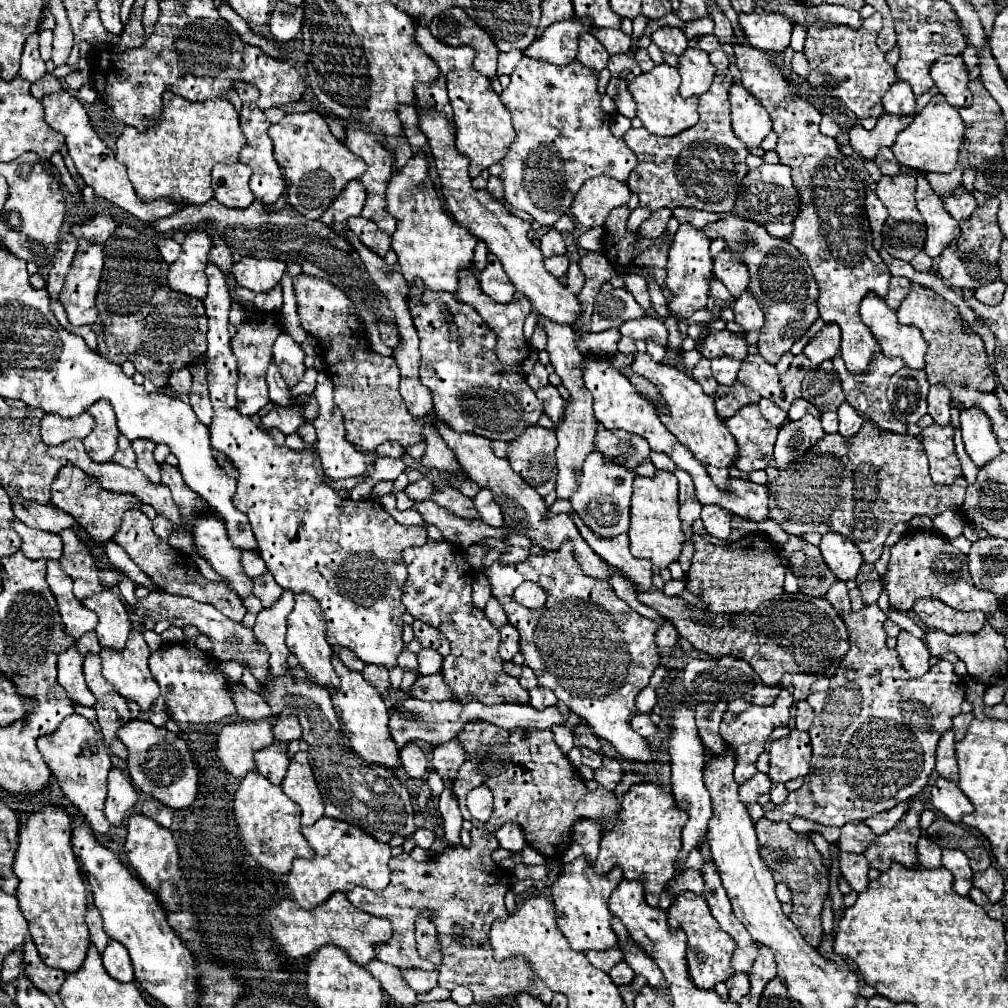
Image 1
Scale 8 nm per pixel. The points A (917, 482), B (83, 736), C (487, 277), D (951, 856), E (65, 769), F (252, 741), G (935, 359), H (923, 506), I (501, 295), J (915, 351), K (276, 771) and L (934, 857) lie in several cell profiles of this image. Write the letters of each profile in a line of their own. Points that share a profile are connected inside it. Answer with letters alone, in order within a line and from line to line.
A H
B E
C I
D
F
G
J
K
L

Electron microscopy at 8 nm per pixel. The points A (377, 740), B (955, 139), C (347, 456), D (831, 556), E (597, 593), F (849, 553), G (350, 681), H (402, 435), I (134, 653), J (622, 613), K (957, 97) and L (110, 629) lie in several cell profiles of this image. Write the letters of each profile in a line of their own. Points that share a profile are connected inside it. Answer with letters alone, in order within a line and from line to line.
A G
B
C
D F
E J
H
I
K
L

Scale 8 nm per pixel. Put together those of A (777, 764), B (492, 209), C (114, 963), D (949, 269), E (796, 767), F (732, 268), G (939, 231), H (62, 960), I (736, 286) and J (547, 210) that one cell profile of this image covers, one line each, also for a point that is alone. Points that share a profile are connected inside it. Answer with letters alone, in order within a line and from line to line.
A E
B
C
D
F I
G
H
J

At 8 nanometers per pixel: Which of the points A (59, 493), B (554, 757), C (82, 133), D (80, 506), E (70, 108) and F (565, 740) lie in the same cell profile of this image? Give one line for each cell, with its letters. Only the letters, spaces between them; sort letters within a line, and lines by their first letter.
A D
B
C E
F

